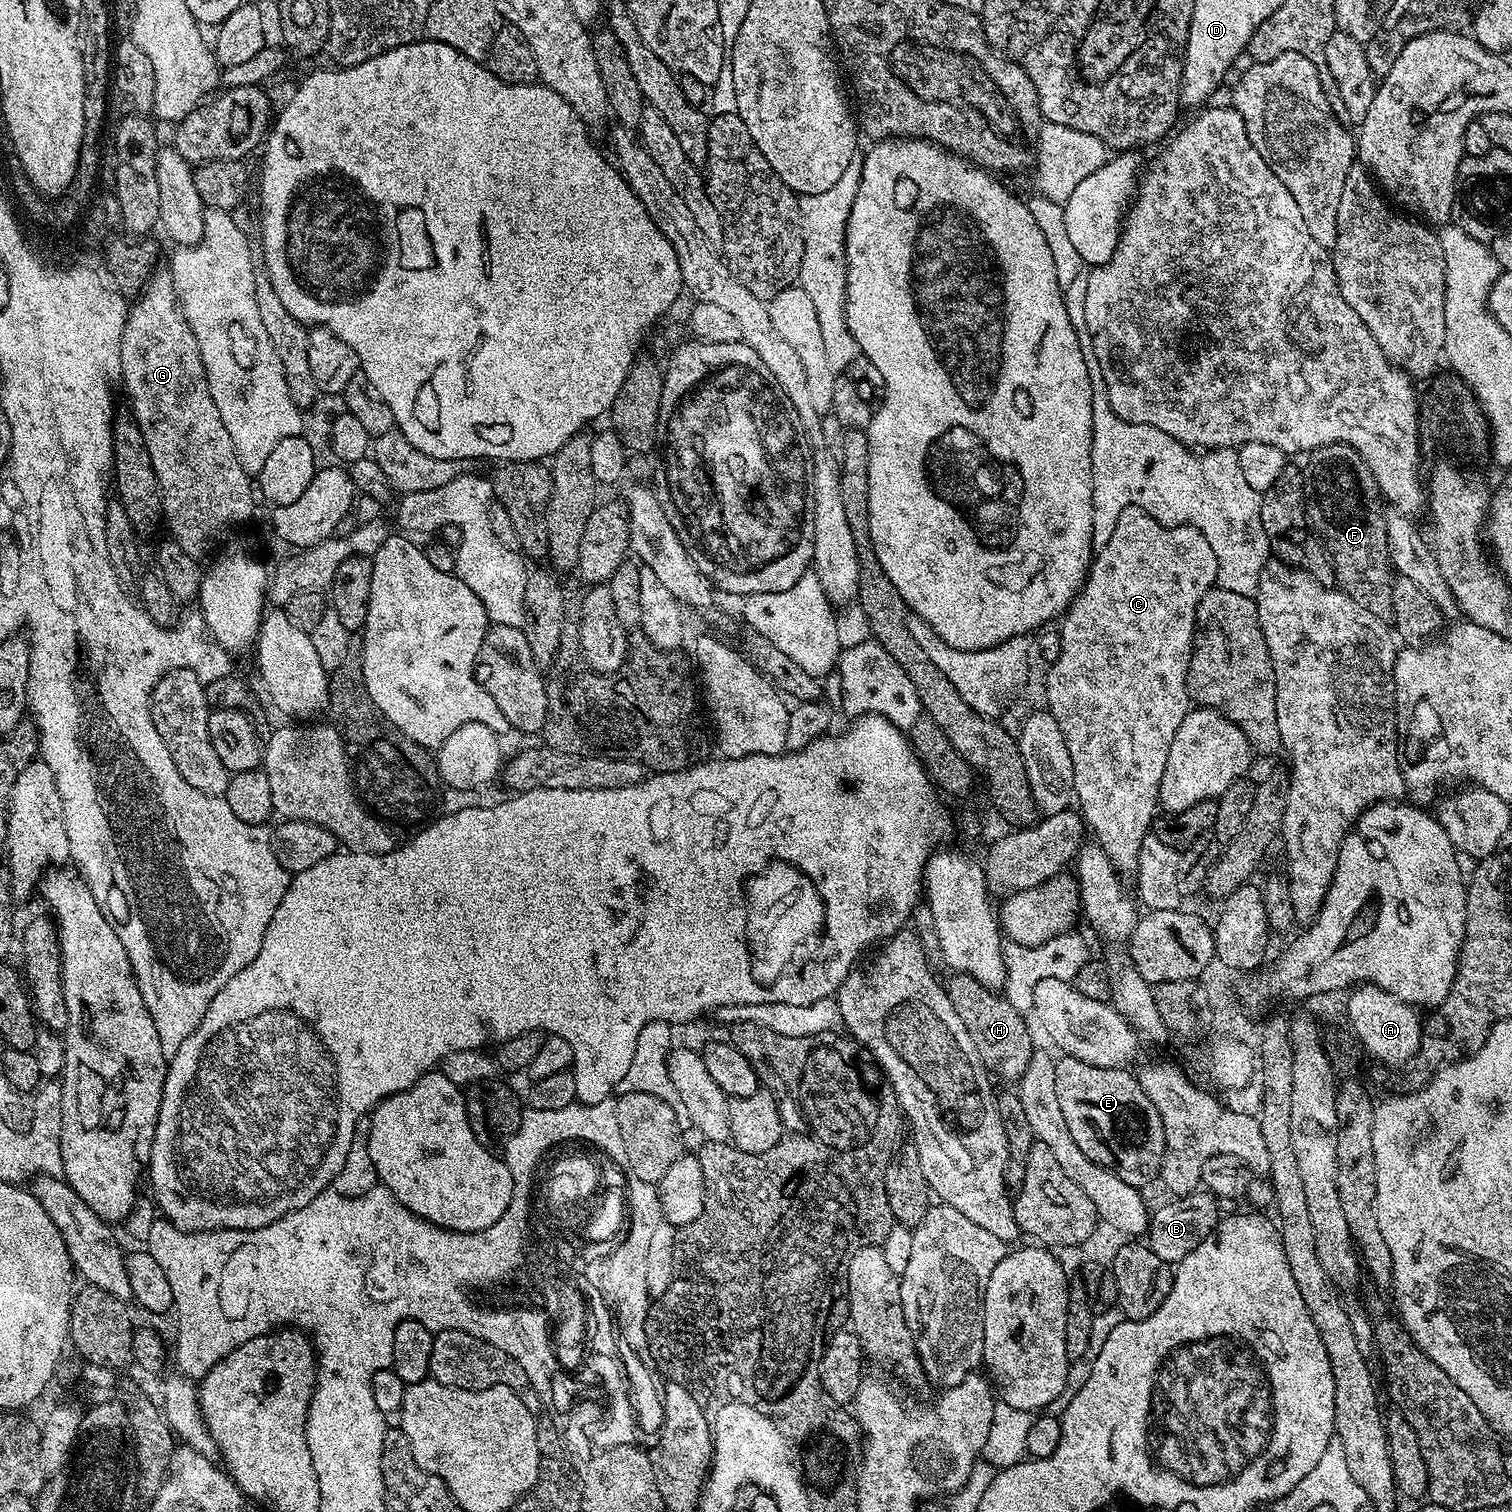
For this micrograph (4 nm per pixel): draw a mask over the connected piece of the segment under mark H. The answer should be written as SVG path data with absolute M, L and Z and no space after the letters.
M957 972L946 980L946 991L950 998L950 1006L958 1010L958 1018L966 1026L970 1034L970 1042L980 1055L980 1062L993 1077L1001 1076L1004 1080L1019 1081L1020 1075L1028 1069L1028 1063L1034 1051L1032 1036L1028 1033L1025 1013L1020 1012L1009 1002L1007 996L999 991L982 986L978 978L970 978L970 974Z

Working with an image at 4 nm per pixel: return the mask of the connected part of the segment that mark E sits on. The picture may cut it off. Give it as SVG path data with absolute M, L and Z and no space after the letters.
M1061 1055L1056 1060L1054 1086L1058 1090L1058 1106L1062 1106L1062 1118L1066 1118L1070 1138L1074 1138L1078 1150L1082 1150L1090 1162L1109 1168L1118 1178L1122 1178L1122 1182L1144 1190L1151 1180L1155 1181L1159 1177L1166 1134L1158 1110L1154 1110L1154 1102L1150 1102L1146 1090L1142 1090L1139 1079L1128 1071L1127 1067L1090 1066L1073 1056Z

